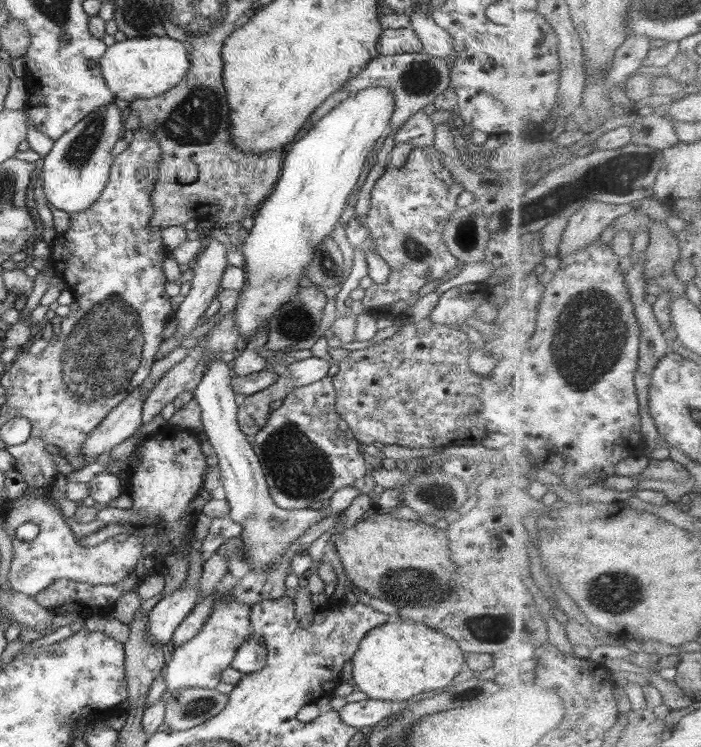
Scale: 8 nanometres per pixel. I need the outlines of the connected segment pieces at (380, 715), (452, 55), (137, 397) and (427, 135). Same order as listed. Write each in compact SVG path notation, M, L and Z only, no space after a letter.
M367 698L357 702L346 703L339 710L340 718L348 725L366 731L378 725L386 716L406 708L408 704L401 701L376 700Z
M419 7L408 13L408 15L411 18L409 28L419 34L423 44L423 53L446 61L456 59L456 50L452 48L453 38L444 28L434 22L427 8Z
M139 389L126 397L104 418L99 427L90 432L82 446L82 455L98 457L132 437L140 429L145 400Z
M423 111L413 114L401 124L394 135L395 145L406 142L413 147L429 147L434 144L435 124L431 116Z

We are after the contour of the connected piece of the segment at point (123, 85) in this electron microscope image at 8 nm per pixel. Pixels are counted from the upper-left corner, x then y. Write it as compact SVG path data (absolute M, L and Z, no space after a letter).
M150 36L148 38L116 41L107 48L100 60L101 75L115 98L132 102L164 94L183 81L190 71L191 57L187 45L172 37Z

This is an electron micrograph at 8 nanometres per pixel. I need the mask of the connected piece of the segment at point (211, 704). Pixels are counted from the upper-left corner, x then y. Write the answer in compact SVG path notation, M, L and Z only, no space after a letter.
M179 688L165 700L164 723L170 729L184 731L194 728L220 713L229 695L212 688Z

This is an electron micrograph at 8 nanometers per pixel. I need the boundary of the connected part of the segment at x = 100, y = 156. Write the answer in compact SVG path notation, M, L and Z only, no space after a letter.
M115 100L105 107L91 112L84 120L80 120L72 130L65 132L55 140L52 150L42 160L42 184L48 203L58 210L82 212L90 208L104 191L110 176L115 157L111 153L115 142L119 139L121 111Z

